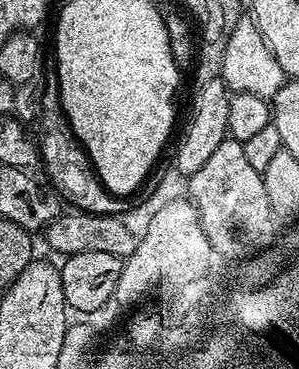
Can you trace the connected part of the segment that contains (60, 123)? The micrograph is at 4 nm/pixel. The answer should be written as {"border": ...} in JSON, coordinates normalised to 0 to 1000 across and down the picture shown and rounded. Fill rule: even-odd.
{"border":[[[161,187],[144,195],[147,236],[134,255],[137,306],[127,320],[134,339],[134,377],[127,366],[127,396],[134,401],[134,436],[147,444],[147,472],[171,515],[231,564],[288,583],[385,583],[411,585],[428,561],[431,542],[411,528],[388,528],[328,480],[314,458],[304,425],[294,423],[268,377],[247,360],[247,350],[227,336],[214,314],[214,295],[201,287],[201,222],[187,214],[184,190]]]}

